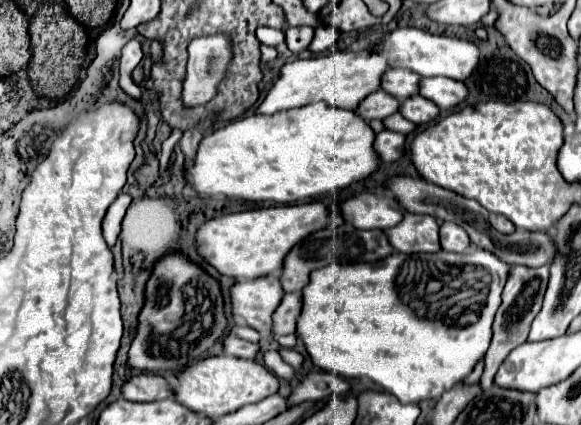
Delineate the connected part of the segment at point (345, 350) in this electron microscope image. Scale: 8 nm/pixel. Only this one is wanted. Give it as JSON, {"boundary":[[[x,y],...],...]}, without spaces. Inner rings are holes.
{"boundary":[[[480,248],[468,254],[444,250],[436,254],[396,252],[386,260],[378,260],[378,264],[330,264],[330,268],[314,272],[310,284],[302,290],[304,306],[296,332],[318,368],[344,378],[370,378],[404,404],[438,400],[462,382],[484,358],[508,270],[508,264]]]}

